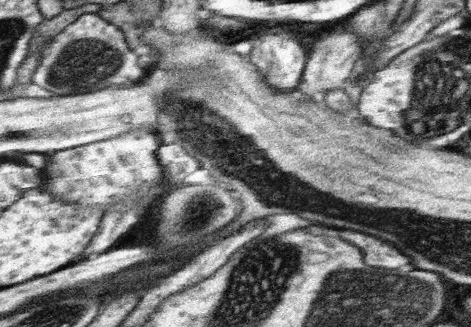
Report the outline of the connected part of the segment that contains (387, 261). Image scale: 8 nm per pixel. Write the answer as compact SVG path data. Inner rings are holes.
M340 231L340 237L348 243L354 243L362 255L366 255L366 263L370 263L372 267L382 267L382 269L398 269L410 263L410 259L406 255L402 255L398 249L394 249L392 245L388 245L382 239L370 237L366 233L358 233L358 231Z

